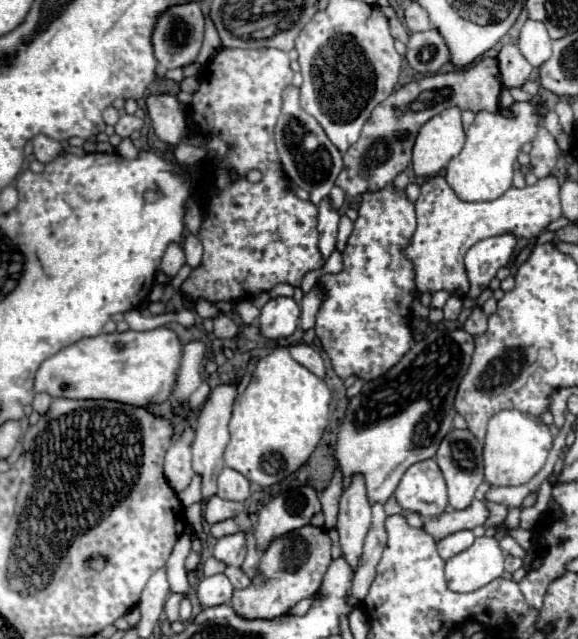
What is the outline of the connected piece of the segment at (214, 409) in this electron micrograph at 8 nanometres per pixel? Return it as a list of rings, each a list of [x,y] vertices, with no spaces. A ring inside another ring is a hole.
[[[221,384],[217,388],[213,388],[209,400],[205,402],[201,414],[199,414],[199,422],[195,428],[195,440],[193,440],[193,472],[201,476],[201,492],[203,492],[203,502],[207,502],[211,496],[215,496],[217,492],[217,476],[223,470],[223,450],[229,442],[229,418],[231,418],[231,408],[235,404],[237,398],[237,388],[233,384]]]

